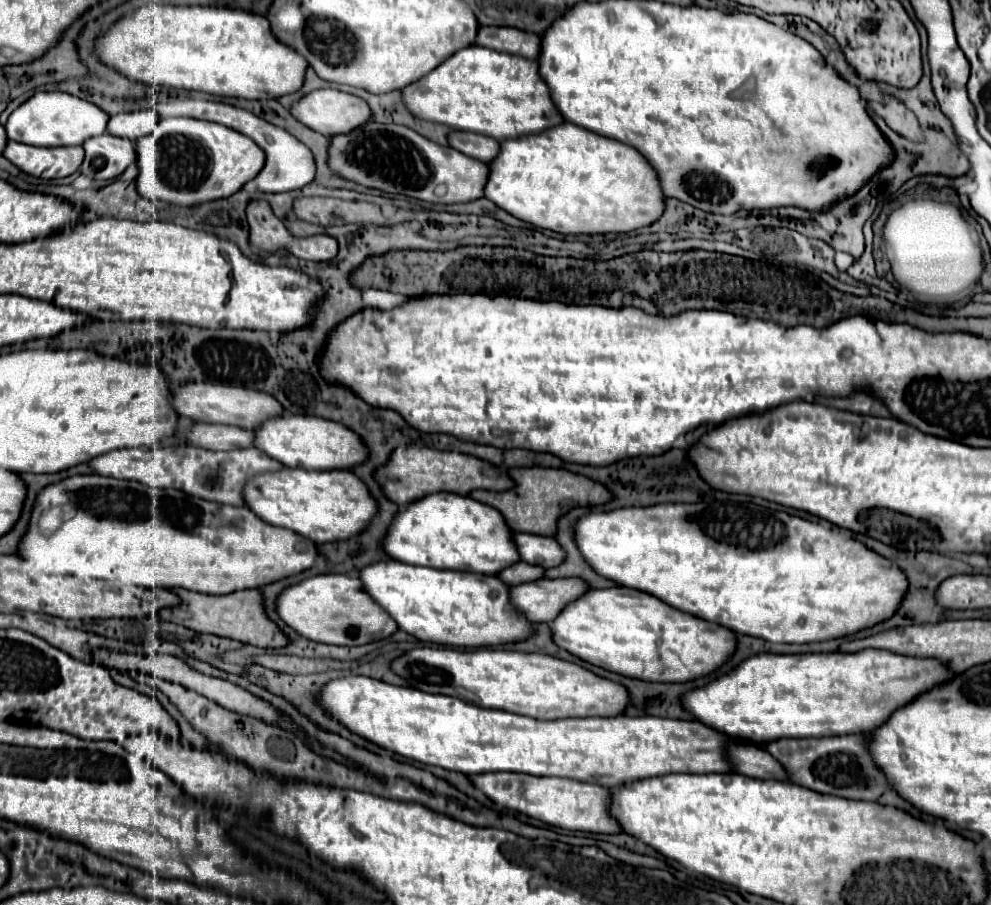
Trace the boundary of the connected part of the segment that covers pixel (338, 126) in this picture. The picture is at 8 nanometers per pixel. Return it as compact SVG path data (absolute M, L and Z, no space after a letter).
M319 89L319 91L309 93L307 97L299 99L293 105L291 115L295 119L299 119L301 123L305 123L307 127L311 127L313 131L319 131L325 137L353 131L355 127L363 127L363 123L371 121L371 109L369 109L369 105L367 105L365 99L349 95L349 93L335 91L335 89Z

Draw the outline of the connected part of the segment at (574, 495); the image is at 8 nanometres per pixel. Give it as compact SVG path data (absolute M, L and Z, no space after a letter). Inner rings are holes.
M531 467L531 469L513 469L511 477L517 483L515 489L509 489L503 493L473 491L471 497L499 509L507 525L515 533L535 533L535 535L551 537L557 531L557 519L569 509L581 507L581 505L603 505L613 499L613 495L601 483L595 483L595 495L593 495L593 481L585 475L577 475L571 471L563 471L563 479L561 479L561 469Z

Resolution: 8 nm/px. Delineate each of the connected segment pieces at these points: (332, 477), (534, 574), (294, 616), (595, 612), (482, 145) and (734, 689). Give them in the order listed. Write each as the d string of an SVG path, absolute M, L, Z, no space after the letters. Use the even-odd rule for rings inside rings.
M285 467L277 473L263 473L249 479L243 489L243 497L249 509L263 521L287 527L315 543L329 543L359 535L359 531L363 531L367 523L371 523L379 507L367 485L353 471L339 469L305 471Z
M521 561L499 573L499 579L503 579L511 587L515 587L519 583L531 583L531 581L537 581L541 577L545 577L545 569L531 567L529 563L521 563Z
M349 575L309 577L307 581L293 585L279 595L277 611L281 619L299 635L329 645L365 645L399 631L395 619L391 619L367 595L367 591L363 591L363 583L359 583L359 577Z
M611 587L611 589L591 589L577 601L569 603L561 615L551 623L553 639L559 647L577 655L579 659L603 667L611 673L619 673L625 677L635 677L641 681L659 681L659 683L685 683L703 675L713 673L723 663L731 659L737 649L737 635L727 627L715 625L711 621L703 621L695 615L683 613L649 593L627 589L627 587Z
M455 131L449 135L449 143L453 149L465 153L467 157L475 157L483 163L491 163L495 155L499 155L499 141L479 135L479 133L467 133L467 131Z
M863 649L859 653L803 653L803 655L755 655L743 661L729 675L709 683L707 687L693 689L683 697L683 707L695 715L697 721L723 731L731 737L749 739L753 743L769 743L783 737L827 737L867 733L881 727L891 713L903 703L911 703L915 695L931 691L935 683L947 683L955 675L943 667L939 659L911 659L889 651Z

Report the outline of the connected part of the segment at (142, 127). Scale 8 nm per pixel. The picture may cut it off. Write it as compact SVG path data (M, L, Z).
M155 109L147 111L135 111L135 113L121 113L113 115L109 119L107 131L115 137L125 137L131 141L137 141L143 135L149 135L155 129L155 123L159 121L159 115Z

